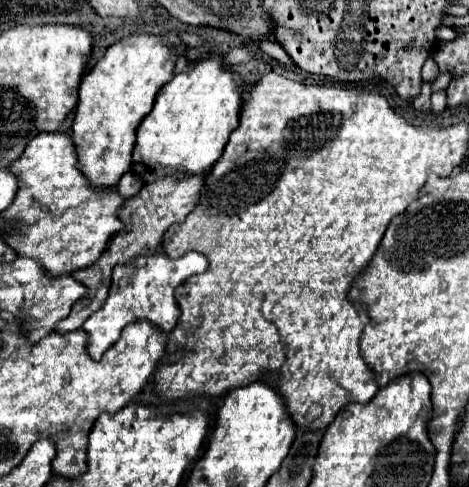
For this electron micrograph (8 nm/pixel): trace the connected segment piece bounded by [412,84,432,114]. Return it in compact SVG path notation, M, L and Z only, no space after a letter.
M422 84L422 94L412 102L414 110L420 110L424 114L430 114L430 84Z

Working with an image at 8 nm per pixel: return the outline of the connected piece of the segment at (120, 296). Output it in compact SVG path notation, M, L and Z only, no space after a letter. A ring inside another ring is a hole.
M158 252L154 256L140 256L128 264L116 266L104 306L82 324L82 330L88 334L86 352L94 360L100 360L102 354L120 338L122 328L138 320L146 320L164 332L172 332L180 316L180 308L174 300L174 290L186 278L194 274L202 274L206 268L208 268L208 260L198 252L188 252L176 260L170 260L162 252Z

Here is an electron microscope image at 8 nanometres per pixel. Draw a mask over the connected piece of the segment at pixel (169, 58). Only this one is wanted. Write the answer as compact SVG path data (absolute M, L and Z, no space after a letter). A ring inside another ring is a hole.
M132 34L110 46L104 58L82 78L72 142L76 146L78 168L94 188L114 188L122 174L130 170L136 128L152 110L160 88L172 80L176 58L176 50L162 44L160 36Z

